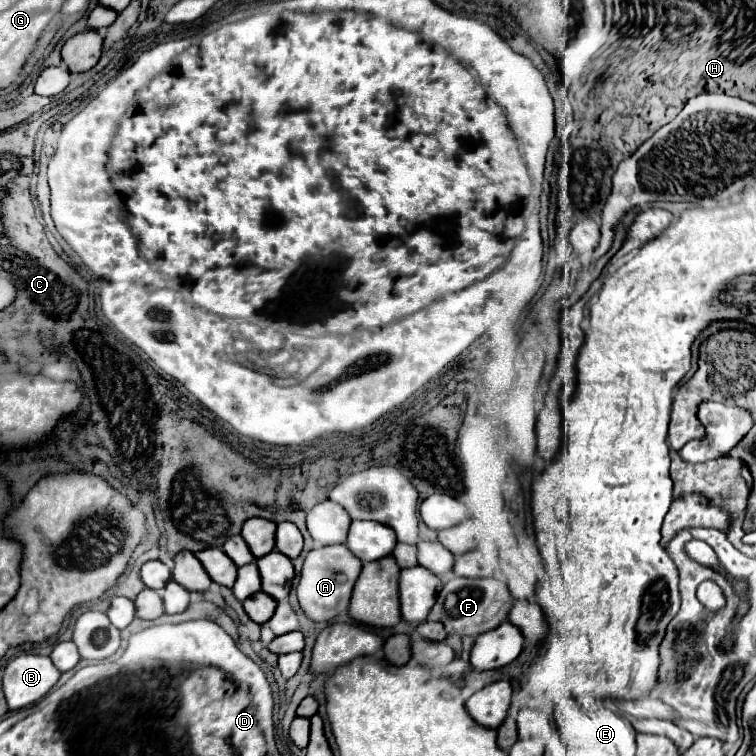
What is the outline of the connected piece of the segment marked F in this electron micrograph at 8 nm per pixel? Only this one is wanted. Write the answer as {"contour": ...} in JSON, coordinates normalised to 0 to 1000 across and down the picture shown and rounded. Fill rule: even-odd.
{"contour":[[[597,765],[581,783],[581,794],[570,804],[565,820],[594,823],[610,841],[634,841],[668,823],[676,799],[673,778],[655,765]]]}

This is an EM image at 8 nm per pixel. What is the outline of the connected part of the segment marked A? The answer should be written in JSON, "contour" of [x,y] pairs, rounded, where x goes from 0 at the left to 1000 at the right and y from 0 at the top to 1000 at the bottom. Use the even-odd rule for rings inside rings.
{"contour":[[[456,720],[414,725],[403,738],[398,767],[393,775],[396,802],[403,810],[403,815],[414,823],[440,823],[443,817],[454,815],[462,804],[464,783],[475,765],[478,749],[478,741],[470,738],[470,733],[464,733],[464,728]]]}

